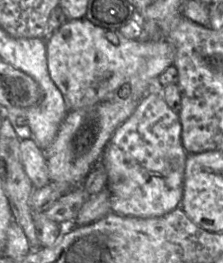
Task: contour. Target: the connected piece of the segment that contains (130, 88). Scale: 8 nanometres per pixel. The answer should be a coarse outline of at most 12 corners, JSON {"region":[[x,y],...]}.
{"region":[[86,18],[46,39],[70,109],[141,102],[171,66],[167,41]]}

